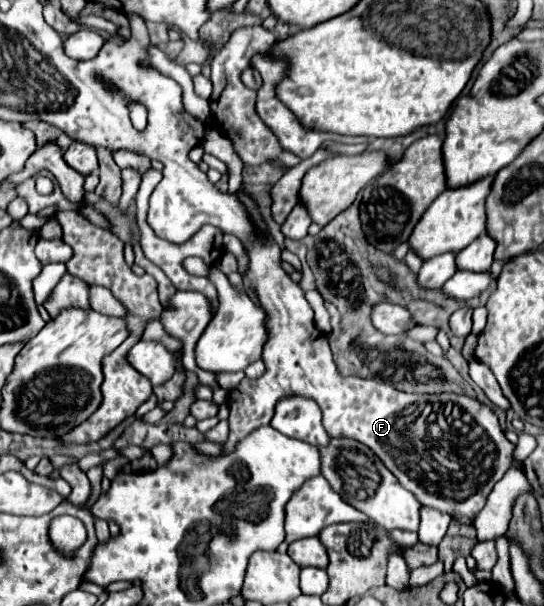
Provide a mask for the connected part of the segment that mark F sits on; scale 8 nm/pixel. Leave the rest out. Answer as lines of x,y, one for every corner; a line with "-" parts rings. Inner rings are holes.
242,187
236,191
236,197
248,207
256,235
256,241
244,245
248,255
244,287
252,289
266,309
270,337
264,345
266,373
254,381
242,379
228,395
230,437
220,455
230,455
232,447
236,447
248,433
262,425
270,425
274,405
280,397
312,397
322,409
322,425
330,437
348,437
368,445
396,475
400,485
412,491
422,505
450,513
466,523
474,521
484,507
486,495
512,465
514,445
504,437
496,413
468,395
404,393
382,381
356,375
342,377
332,359
328,339
318,335
314,311
306,301
302,287
294,283
280,265
282,249
272,241
256,201
248,197
-
410,425
416,429
406,431
-
406,435
410,435
410,441

